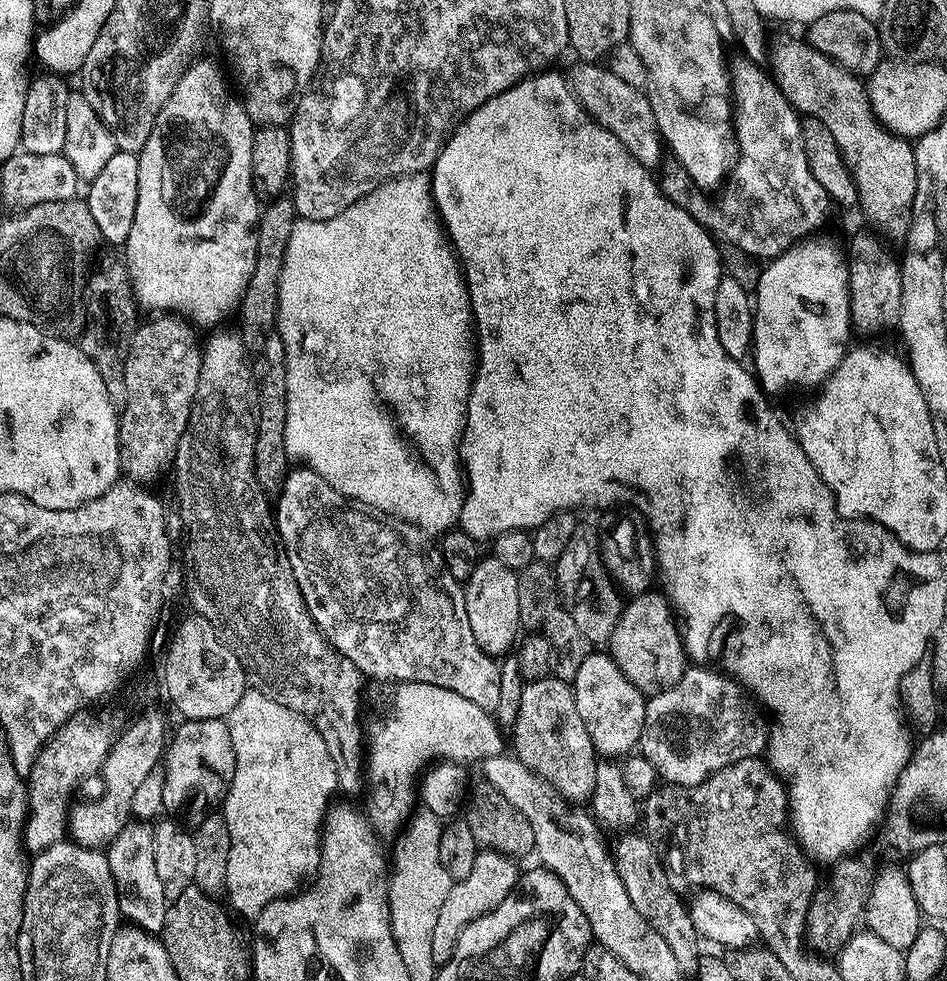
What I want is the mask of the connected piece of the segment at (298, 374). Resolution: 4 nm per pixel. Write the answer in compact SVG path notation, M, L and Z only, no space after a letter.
M413 174L401 176L399 180L389 180L387 184L379 184L373 192L349 208L339 209L328 220L297 219L284 255L280 275L280 309L276 315L276 324L280 327L280 337L284 343L284 446L289 457L298 456L302 459L299 461L313 468L324 481L334 486L334 490L349 500L385 517L397 516L433 538L449 531L460 519L463 493L458 469L458 445L464 431L464 415L468 413L468 395L472 393L474 375L474 321L468 290L457 261L447 251L449 249L442 237L441 225L434 215L429 177Z

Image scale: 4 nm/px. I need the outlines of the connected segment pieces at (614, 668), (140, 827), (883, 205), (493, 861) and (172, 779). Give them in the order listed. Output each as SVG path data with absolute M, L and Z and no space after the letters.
M596 650L589 651L586 662L582 662L570 685L576 695L579 717L601 757L620 758L639 745L644 729L646 697L638 691L634 682L630 682L630 678L626 678L626 674L622 674L611 655L604 653L603 656Z
M134 822L121 829L121 832L107 845L106 855L110 874L116 883L116 891L121 897L133 896L140 904L127 905L126 916L137 920L137 925L152 926L148 924L163 925L166 901L162 890L162 880L158 878L158 868L154 866L154 836L153 825L148 822Z
M786 42L773 49L773 75L780 92L797 113L818 118L833 135L855 178L858 204L867 218L876 220L898 240L903 239L908 232L913 190L917 186L915 147L884 127L872 108L865 83L853 71L809 43L801 44Z
M477 851L470 874L466 874L466 878L453 883L452 888L446 894L445 902L442 903L442 910L438 912L438 922L435 923L431 939L431 949L436 965L445 964L451 958L454 946L458 942L458 934L462 934L462 930L466 930L470 922L494 910L514 891L518 883L516 864L517 861L513 857L503 856L500 852Z
M227 719L184 720L181 725L177 732L175 729L171 733L162 757L162 802L165 813L184 816L180 818L185 825L195 826L204 819L211 804L219 805L227 796L236 759Z

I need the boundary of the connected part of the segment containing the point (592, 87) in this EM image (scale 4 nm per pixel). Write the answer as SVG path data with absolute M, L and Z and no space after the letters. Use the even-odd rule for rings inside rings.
M608 70L605 71L605 76L596 72L585 80L575 81L574 91L589 116L595 118L603 128L613 132L618 142L626 146L626 150L635 160L649 170L655 169L655 164L659 162L660 155L666 152L666 148L658 130L658 122L654 118L652 104L641 89L622 82L622 78Z

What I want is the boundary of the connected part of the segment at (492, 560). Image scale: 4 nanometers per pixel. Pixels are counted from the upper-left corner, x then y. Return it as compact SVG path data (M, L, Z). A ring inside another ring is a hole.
M485 555L474 566L470 578L463 585L463 590L466 598L466 618L470 618L470 630L474 630L474 642L482 646L487 656L503 657L517 643L522 632L518 618L517 569L502 566L502 562L498 562L496 556Z

